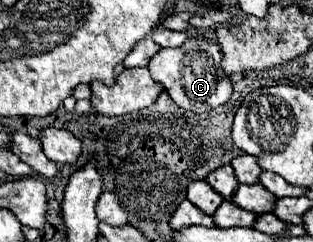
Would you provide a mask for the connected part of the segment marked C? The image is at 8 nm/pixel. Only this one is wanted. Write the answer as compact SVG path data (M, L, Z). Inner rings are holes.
M188 38L180 48L162 48L148 64L148 70L156 82L164 86L170 98L192 112L210 112L228 102L232 96L232 82L220 66L222 50L216 42L206 38Z

